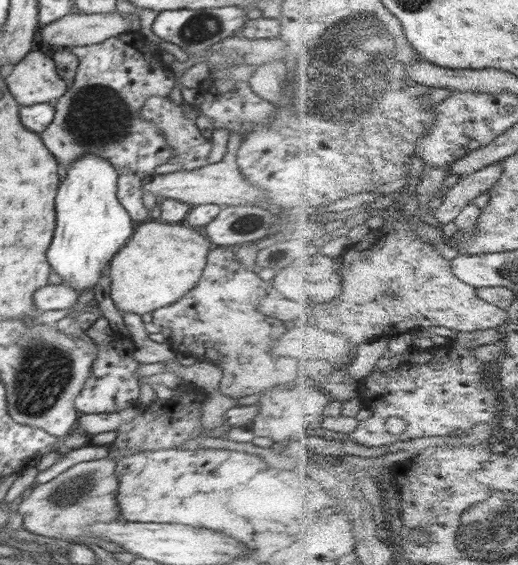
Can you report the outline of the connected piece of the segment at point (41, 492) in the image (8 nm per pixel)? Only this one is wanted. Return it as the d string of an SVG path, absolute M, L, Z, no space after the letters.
M99 459L75 464L45 484L33 486L31 495L19 505L24 529L34 535L66 540L69 544L89 542L86 526L93 523L125 521L118 502L118 476L114 459Z

